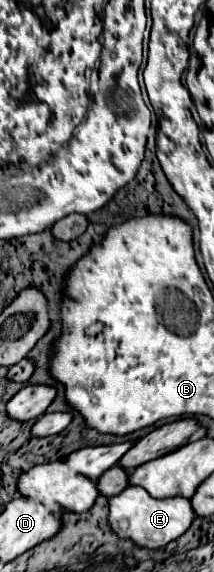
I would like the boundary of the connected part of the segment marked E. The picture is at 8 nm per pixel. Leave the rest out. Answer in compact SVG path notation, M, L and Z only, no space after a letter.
M128 485L122 493L110 497L110 523L112 529L120 537L130 537L140 547L156 549L164 547L170 541L178 539L196 519L196 511L192 509L192 501L186 497L168 497L168 499L154 499L144 487Z

